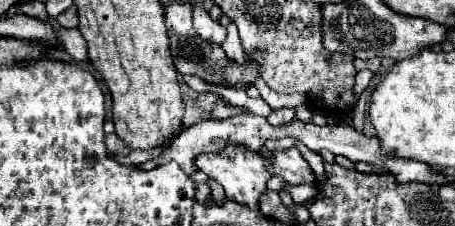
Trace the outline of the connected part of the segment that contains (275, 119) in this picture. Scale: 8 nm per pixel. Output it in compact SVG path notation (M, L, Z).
M278 109L278 111L272 111L272 115L268 117L268 123L274 127L282 127L286 123L292 123L292 119L294 119L294 109Z

